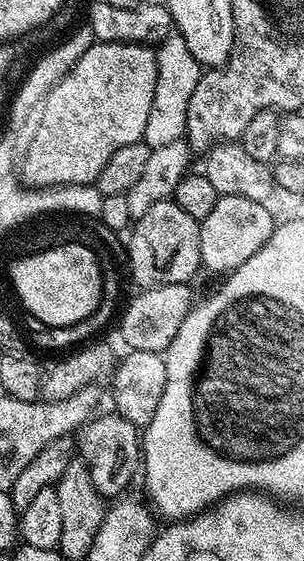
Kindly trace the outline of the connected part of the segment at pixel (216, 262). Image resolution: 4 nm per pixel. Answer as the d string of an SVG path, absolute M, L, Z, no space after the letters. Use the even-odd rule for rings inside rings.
M220 194L213 212L199 223L201 240L201 266L204 271L212 270L218 276L226 276L241 268L249 256L253 256L271 238L277 225L277 218L267 211L268 207L257 200L247 200L245 196Z

